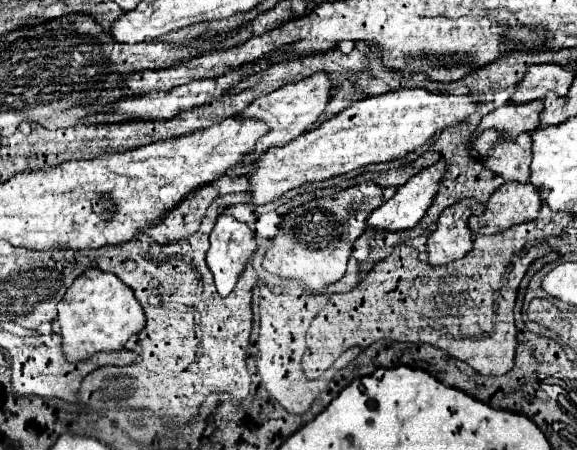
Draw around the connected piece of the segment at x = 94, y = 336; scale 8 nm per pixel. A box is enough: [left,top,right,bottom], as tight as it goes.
[57,268,145,362]

